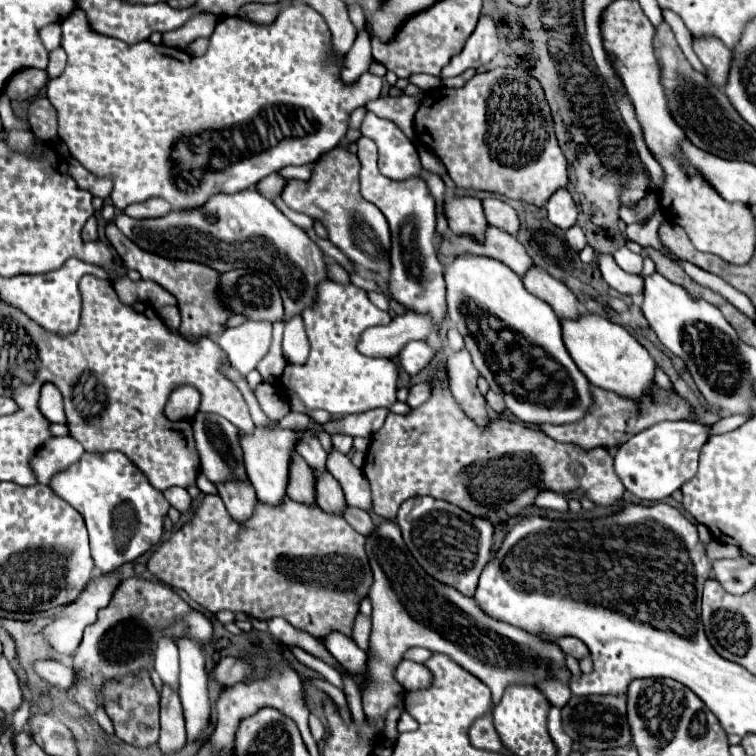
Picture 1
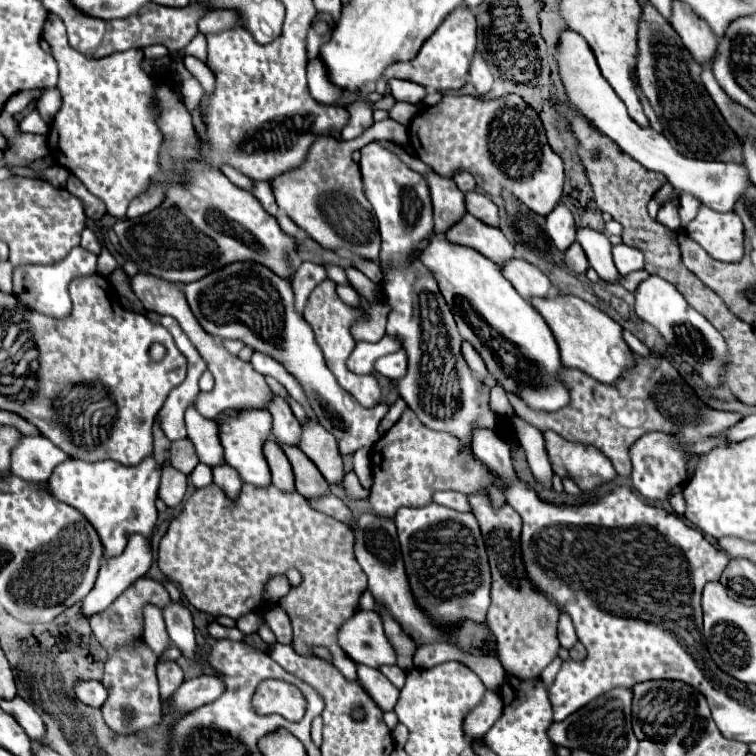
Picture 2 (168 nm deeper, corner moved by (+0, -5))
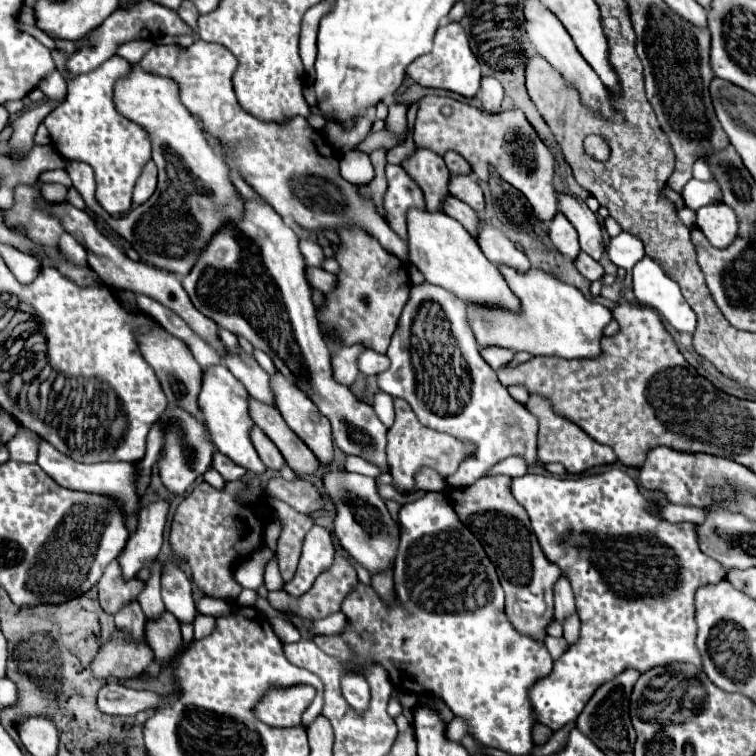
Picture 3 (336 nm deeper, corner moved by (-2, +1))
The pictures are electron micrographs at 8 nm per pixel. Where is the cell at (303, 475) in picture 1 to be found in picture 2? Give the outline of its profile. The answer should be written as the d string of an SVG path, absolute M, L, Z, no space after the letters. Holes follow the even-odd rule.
M268 439L264 443L264 457L266 457L270 473L272 473L272 483L282 491L292 491L294 489L292 467L290 467L284 451L272 439Z

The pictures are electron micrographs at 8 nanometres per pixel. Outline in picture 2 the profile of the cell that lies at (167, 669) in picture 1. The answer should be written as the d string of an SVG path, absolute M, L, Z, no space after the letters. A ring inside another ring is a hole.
M154 605L144 607L144 631L142 637L146 645L160 657L170 647L170 637L166 633L166 625L162 619L162 611Z

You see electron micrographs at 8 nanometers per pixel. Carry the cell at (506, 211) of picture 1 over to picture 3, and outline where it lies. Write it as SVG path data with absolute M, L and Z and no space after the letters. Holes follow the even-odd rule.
M452 175L450 177L450 193L454 197L458 197L460 201L464 201L466 205L470 205L476 213L484 213L484 209L486 209L484 193L478 187L478 183L472 181L468 175Z

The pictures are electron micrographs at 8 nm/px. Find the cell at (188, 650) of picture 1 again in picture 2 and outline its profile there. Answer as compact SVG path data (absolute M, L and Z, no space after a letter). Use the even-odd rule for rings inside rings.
M170 601L162 613L164 613L164 623L166 623L166 629L168 629L172 643L182 651L182 655L186 659L194 659L196 639L194 639L192 613L190 613L188 605Z

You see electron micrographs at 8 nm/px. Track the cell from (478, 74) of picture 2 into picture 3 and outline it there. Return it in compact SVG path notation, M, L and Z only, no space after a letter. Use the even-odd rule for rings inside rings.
M482 77L478 99L482 101L482 107L486 111L500 111L502 103L502 85L494 77Z

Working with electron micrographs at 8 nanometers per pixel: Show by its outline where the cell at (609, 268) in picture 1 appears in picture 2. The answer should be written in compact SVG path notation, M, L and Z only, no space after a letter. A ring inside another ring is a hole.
M580 227L576 233L576 241L584 249L584 253L590 261L590 267L600 275L600 279L604 279L608 283L620 279L620 275L614 267L614 261L612 261L612 245L604 233L594 231L590 227Z

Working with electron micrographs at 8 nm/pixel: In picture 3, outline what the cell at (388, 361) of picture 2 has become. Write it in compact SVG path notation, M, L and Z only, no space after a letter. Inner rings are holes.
M366 349L358 359L358 367L364 375L380 375L390 367L390 359L378 351Z

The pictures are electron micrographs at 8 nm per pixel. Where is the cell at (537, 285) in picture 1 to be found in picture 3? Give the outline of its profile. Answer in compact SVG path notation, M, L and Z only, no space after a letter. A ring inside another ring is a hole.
M486 225L482 229L482 237L478 237L478 245L480 245L482 253L494 265L506 265L506 267L512 267L520 273L530 271L528 257L508 237L504 237L498 229Z

